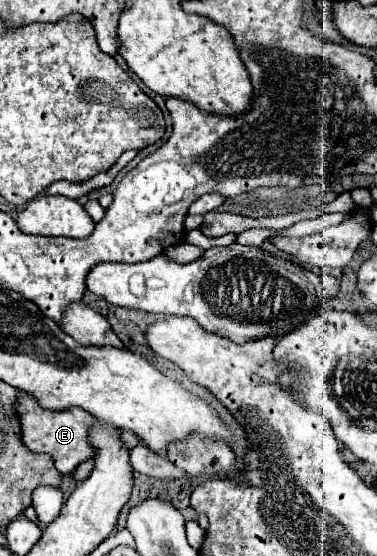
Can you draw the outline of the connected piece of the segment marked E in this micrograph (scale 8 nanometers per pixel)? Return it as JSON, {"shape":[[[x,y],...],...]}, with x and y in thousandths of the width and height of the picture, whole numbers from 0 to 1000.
{"shape":[[[64,709],[53,712],[53,763],[58,763],[58,795],[85,813],[117,813],[143,824],[149,845],[159,853],[191,853],[207,835],[218,835],[233,824],[249,824],[249,802],[239,799],[239,770],[260,759],[249,748],[233,748],[233,741],[218,741],[212,734],[186,734],[170,741],[138,741],[106,734],[95,716]]]}

